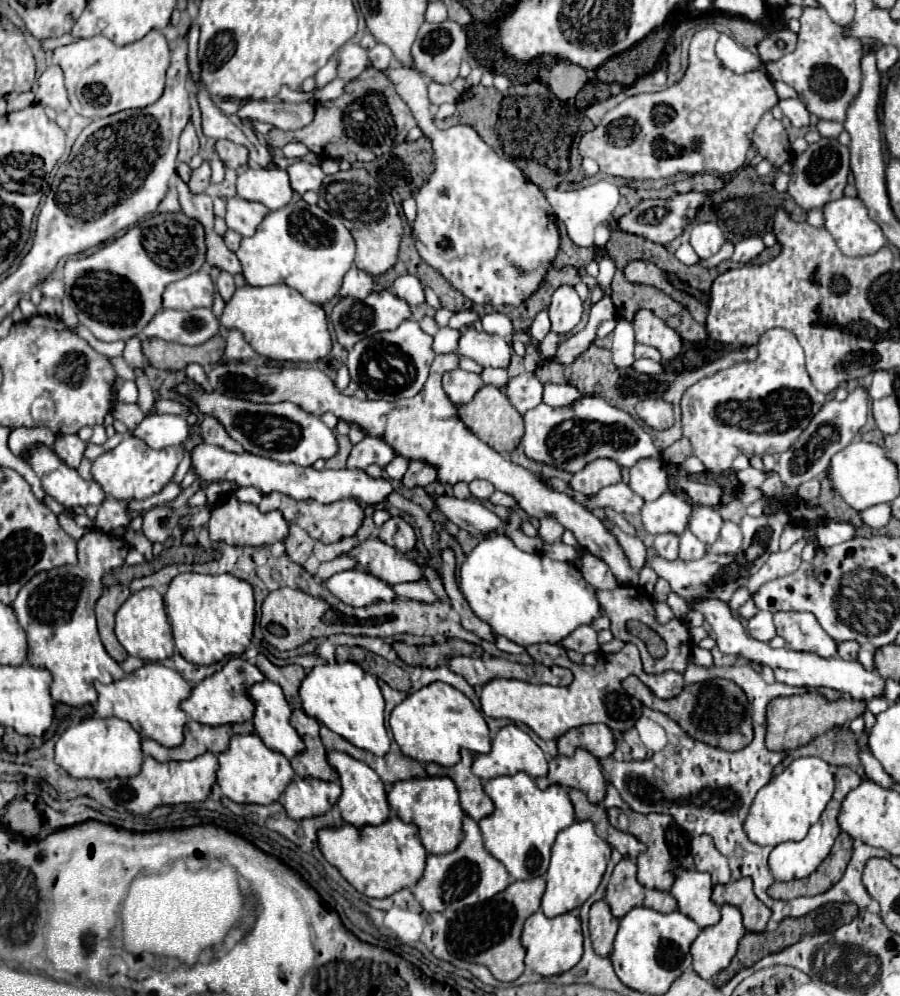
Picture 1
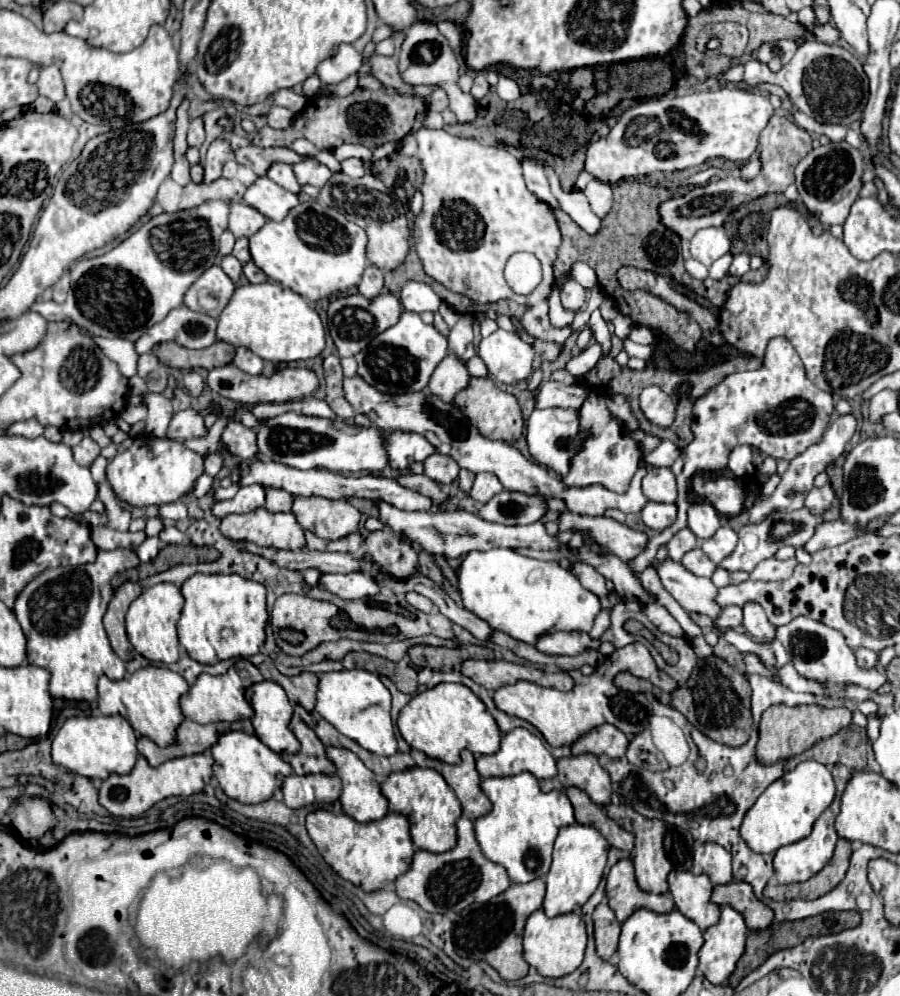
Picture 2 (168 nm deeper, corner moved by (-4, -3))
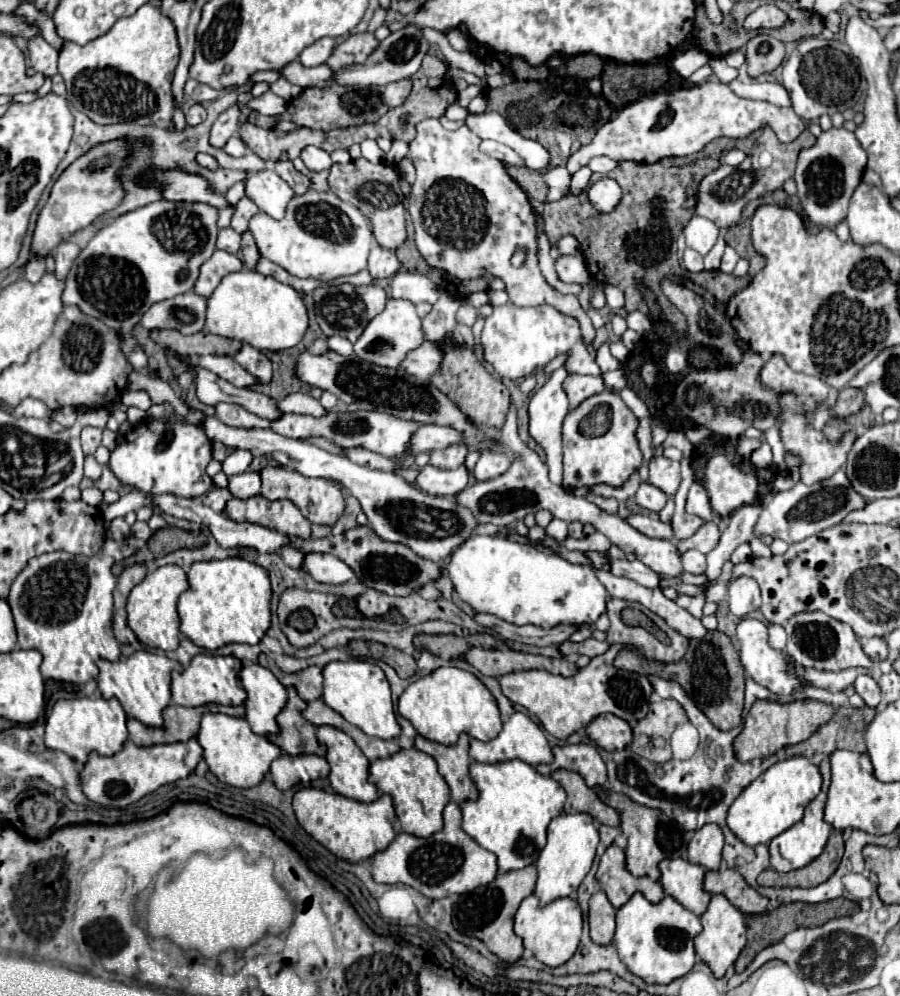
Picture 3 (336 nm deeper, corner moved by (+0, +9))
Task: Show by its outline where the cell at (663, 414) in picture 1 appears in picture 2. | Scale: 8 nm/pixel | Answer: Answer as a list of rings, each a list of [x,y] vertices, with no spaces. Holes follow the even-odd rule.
[[[649,386],[641,392],[641,410],[659,426],[671,426],[675,418],[675,404],[667,394],[663,394],[663,390],[659,390],[659,386]]]

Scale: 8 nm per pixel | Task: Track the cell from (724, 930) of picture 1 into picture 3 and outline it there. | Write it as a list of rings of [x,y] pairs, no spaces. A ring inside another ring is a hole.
[[[715,894],[709,902],[707,912],[701,916],[701,924],[703,932],[695,938],[695,950],[699,950],[697,956],[711,968],[715,978],[721,978],[727,972],[727,968],[733,966],[733,962],[737,960],[739,952],[745,946],[743,914],[723,894]]]

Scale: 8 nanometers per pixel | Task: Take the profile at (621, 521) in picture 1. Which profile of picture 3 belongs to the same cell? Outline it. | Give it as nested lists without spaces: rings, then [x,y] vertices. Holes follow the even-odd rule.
[[[589,494],[587,500],[593,502],[593,504],[597,504],[601,510],[605,510],[605,512],[609,512],[609,514],[617,514],[617,506],[619,506],[619,502],[617,502],[615,498],[603,498],[603,496]]]

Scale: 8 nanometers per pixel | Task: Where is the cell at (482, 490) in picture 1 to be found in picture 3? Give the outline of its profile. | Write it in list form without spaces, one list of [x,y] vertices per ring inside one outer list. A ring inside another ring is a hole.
[[[487,450],[481,454],[481,458],[477,460],[477,466],[473,468],[471,474],[475,480],[483,482],[483,480],[491,480],[491,478],[501,476],[509,466],[511,466],[511,456]]]

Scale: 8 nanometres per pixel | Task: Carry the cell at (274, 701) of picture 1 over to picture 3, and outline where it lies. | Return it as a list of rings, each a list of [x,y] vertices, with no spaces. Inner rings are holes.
[[[251,664],[239,672],[241,686],[247,690],[247,722],[255,734],[267,736],[277,734],[277,714],[283,710],[287,702],[285,686],[271,674],[271,670]]]

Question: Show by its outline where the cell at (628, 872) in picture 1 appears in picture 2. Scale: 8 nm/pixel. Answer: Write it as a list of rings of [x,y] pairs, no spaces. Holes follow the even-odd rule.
[[[629,858],[619,860],[607,874],[607,898],[617,922],[625,922],[635,910],[645,908],[647,892],[639,890],[635,882],[633,862]]]

